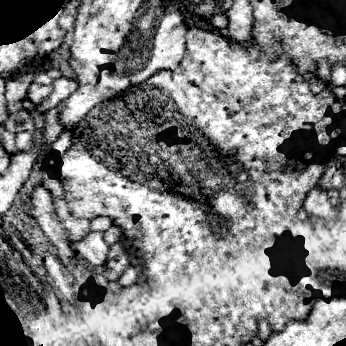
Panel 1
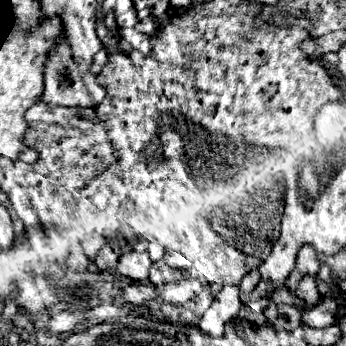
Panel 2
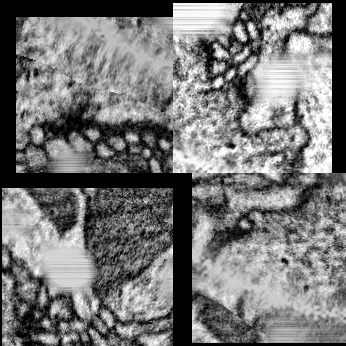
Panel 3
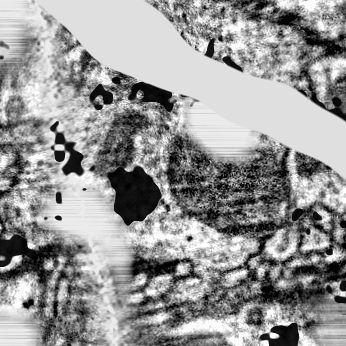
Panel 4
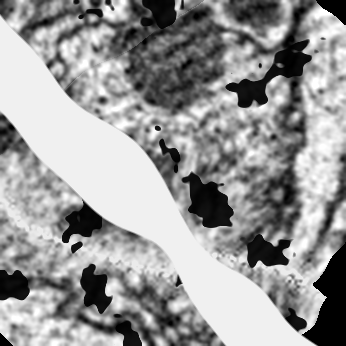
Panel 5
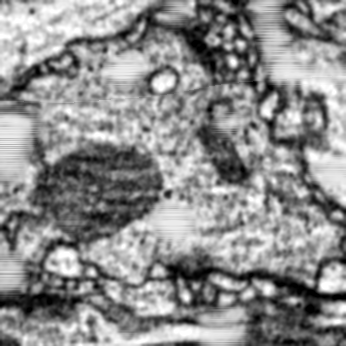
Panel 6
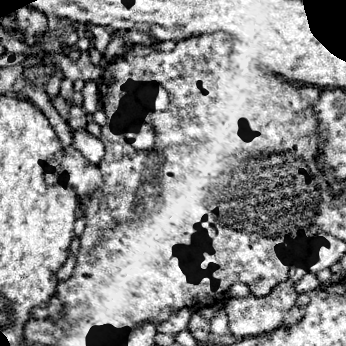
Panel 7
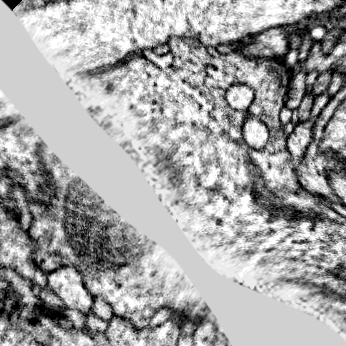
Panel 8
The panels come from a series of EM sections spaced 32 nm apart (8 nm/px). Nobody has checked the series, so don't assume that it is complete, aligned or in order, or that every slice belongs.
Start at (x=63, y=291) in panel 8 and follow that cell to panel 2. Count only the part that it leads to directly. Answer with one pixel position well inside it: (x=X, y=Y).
(x=337, y=169)

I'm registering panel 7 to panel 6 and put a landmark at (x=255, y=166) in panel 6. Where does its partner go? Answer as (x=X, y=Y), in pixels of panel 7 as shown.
(x=124, y=201)

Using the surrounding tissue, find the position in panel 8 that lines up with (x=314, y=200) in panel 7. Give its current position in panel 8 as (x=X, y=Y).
(x=69, y=227)

